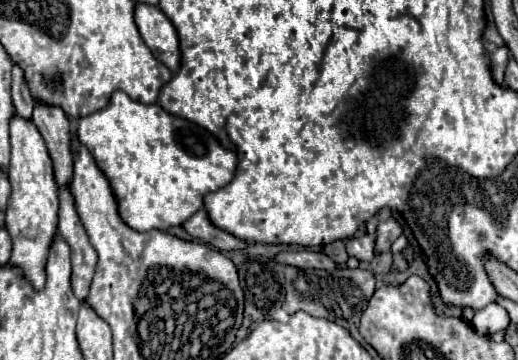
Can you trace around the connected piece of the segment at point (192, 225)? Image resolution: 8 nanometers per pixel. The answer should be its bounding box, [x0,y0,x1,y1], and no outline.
[183,208,249,252]

